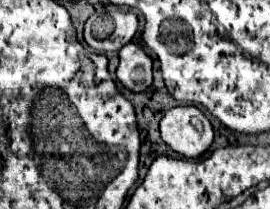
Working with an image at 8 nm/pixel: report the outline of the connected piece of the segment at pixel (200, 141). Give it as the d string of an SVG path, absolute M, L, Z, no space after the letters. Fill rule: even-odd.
M176 106L170 108L160 120L162 140L184 158L202 156L214 142L214 132L210 120L196 106ZM192 118L198 118L204 126L204 134L196 132Z

